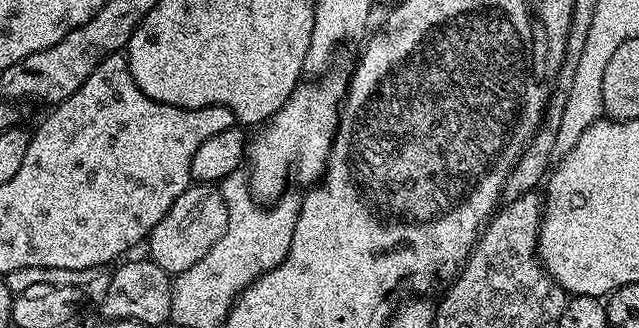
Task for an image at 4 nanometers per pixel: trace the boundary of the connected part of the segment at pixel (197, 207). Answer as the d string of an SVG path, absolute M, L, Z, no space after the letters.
M189 185L182 193L182 197L178 197L178 201L170 205L166 217L158 221L158 225L146 240L146 248L148 247L149 251L147 254L152 262L157 263L172 277L190 269L190 265L202 261L202 257L206 257L206 253L214 249L214 241L218 241L218 237L226 233L228 214L226 213L226 201L222 201L219 186L196 186Z

